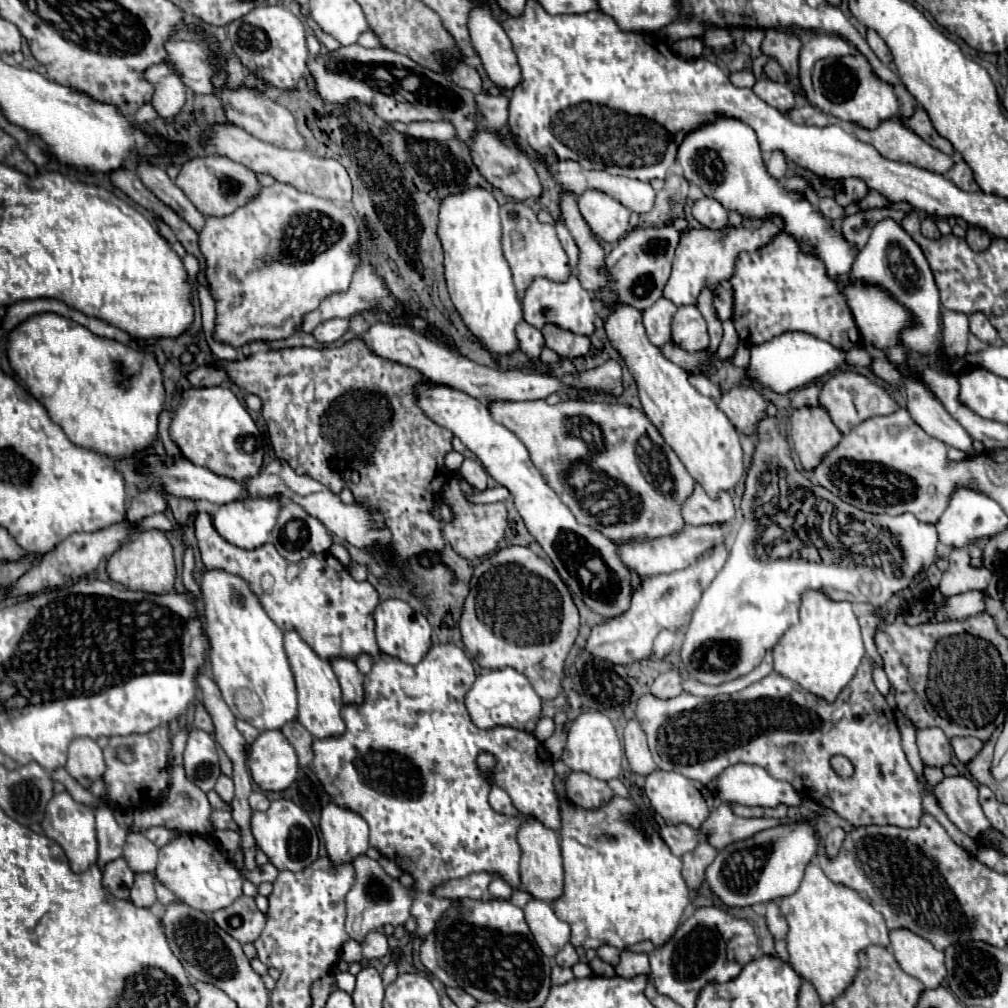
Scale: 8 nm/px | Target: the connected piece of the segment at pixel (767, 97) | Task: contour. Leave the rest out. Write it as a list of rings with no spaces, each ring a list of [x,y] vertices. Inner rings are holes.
[[[759,79],[753,85],[753,91],[757,93],[757,97],[761,97],[765,103],[769,103],[779,111],[789,111],[797,103],[793,97],[793,89],[789,89],[789,85],[775,83],[771,79]]]

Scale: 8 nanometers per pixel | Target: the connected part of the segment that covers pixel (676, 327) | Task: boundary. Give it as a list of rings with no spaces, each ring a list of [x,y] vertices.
[[[687,305],[687,311],[677,311],[671,321],[673,343],[681,349],[695,353],[709,345],[707,325],[695,305]]]

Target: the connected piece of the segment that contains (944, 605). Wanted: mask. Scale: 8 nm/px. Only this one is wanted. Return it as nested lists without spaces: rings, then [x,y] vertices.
[[[935,591],[931,599],[941,605],[937,609],[933,621],[945,621],[945,619],[957,619],[959,621],[959,619],[973,617],[973,615],[985,611],[981,591],[969,591],[969,593],[955,595],[955,597],[943,597],[939,591]]]

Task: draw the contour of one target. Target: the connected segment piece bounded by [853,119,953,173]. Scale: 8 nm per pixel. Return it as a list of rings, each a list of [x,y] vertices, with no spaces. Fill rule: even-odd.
[[[887,119],[877,129],[865,129],[865,127],[859,127],[859,125],[855,125],[853,129],[855,129],[855,137],[857,139],[861,139],[863,143],[873,145],[885,159],[899,161],[899,163],[911,163],[911,165],[917,165],[921,169],[929,169],[929,171],[935,171],[935,173],[947,173],[953,167],[953,159],[949,155],[945,155],[939,149],[935,149],[929,143],[925,143],[901,119]]]

